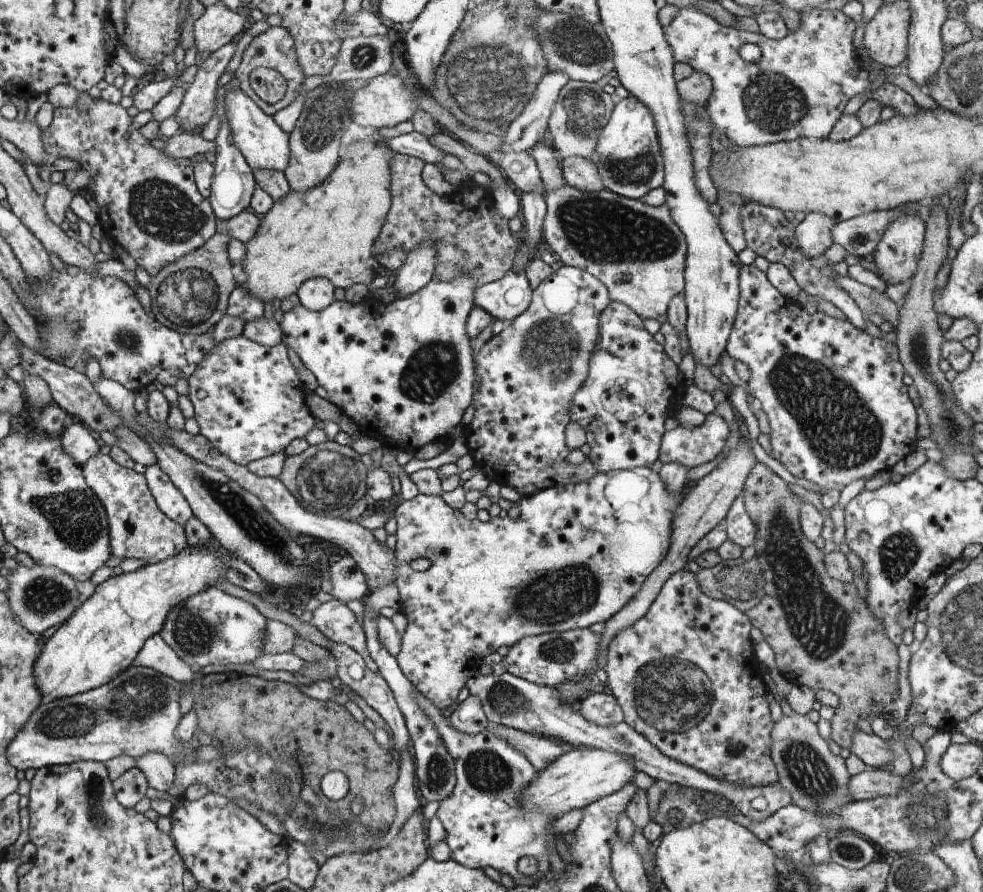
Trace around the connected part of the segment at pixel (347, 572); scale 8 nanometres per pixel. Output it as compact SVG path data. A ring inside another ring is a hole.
M350 555L332 564L329 571L332 581L330 594L336 596L339 601L348 602L356 599L361 601L369 593L365 573Z

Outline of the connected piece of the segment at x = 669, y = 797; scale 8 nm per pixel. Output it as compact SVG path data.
M675 783L663 785L662 800L654 814L653 822L662 827L662 834L669 834L676 825L669 823L668 814L678 810L683 817L680 826L689 828L713 817L730 817L737 809L724 796L698 791Z

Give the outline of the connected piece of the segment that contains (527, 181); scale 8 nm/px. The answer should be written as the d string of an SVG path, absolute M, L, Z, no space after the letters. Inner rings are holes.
M530 151L506 154L500 161L499 168L504 177L516 184L518 192L530 192L538 184L542 184L536 161Z

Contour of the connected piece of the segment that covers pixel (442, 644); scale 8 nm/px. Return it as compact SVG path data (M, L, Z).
M636 467L635 469L612 470L606 473L597 473L594 477L585 482L576 484L564 484L552 488L544 488L532 496L524 496L519 500L520 517L511 520L509 517L496 517L488 522L481 522L478 518L468 520L462 511L450 507L438 495L424 495L418 493L415 496L407 497L406 501L400 501L395 510L396 519L396 558L398 562L408 562L412 558L427 558L431 564L424 572L412 570L410 564L402 564L398 570L398 576L394 584L400 592L400 612L406 616L408 625L400 646L400 652L396 660L404 676L426 696L434 706L440 710L448 708L454 702L466 682L478 675L478 670L484 662L484 657L497 652L500 646L514 646L526 636L538 636L549 632L564 632L567 630L582 630L596 623L606 623L612 616L615 616L622 608L625 608L636 592L642 587L643 581L665 560L671 546L673 534L673 521L677 509L683 502L685 491L671 493L658 472L651 467Z

